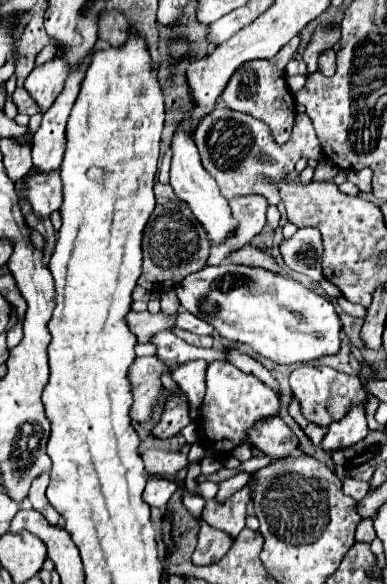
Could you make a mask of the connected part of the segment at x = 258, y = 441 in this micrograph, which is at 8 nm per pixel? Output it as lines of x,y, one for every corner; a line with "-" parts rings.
280,417
258,421
252,429
248,429
248,441
252,447
258,447
264,455
270,455
272,459
280,459
288,453
300,451
296,435

